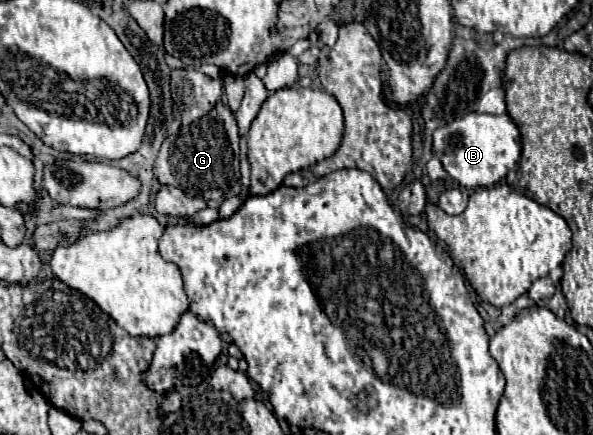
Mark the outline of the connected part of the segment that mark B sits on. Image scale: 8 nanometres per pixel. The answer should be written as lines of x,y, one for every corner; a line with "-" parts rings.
468,113
434,131
434,155
442,161
448,175
462,187
488,187
506,177
508,171
516,169
522,151
518,127
504,115
482,115

